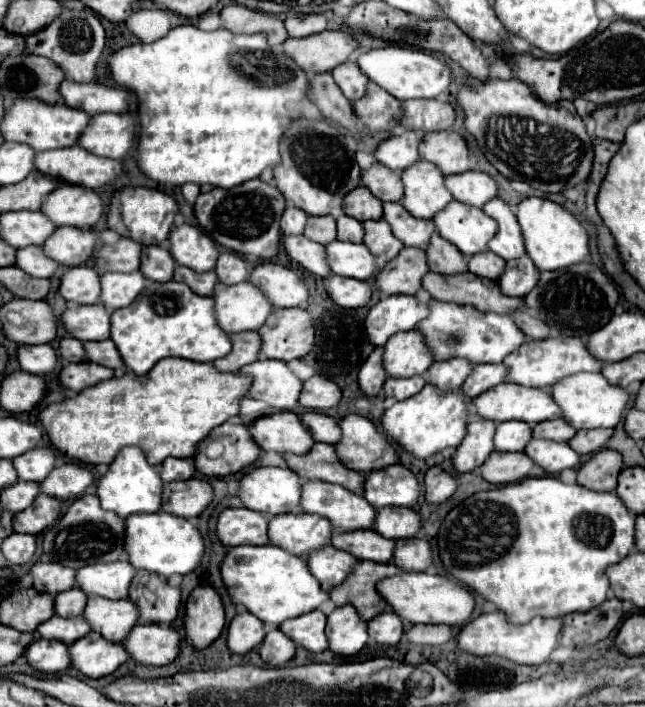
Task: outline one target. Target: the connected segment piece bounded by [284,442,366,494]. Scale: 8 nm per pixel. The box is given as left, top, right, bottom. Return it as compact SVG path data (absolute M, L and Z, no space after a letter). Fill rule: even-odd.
M314 444L314 448L304 456L286 454L286 466L290 466L304 482L308 480L322 480L332 482L348 488L350 492L362 494L364 474L358 474L350 468L346 468L336 454L336 448L332 444Z

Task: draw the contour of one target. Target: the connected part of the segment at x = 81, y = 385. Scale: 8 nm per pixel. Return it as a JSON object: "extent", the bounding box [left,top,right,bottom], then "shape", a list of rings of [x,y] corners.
{"extent":[60,362,114,392],"shape":[[[78,362],[78,364],[68,364],[62,368],[60,372],[60,382],[72,390],[72,392],[82,392],[84,388],[96,386],[98,382],[104,382],[108,378],[114,376],[112,368],[106,366],[98,366],[94,362]]]}

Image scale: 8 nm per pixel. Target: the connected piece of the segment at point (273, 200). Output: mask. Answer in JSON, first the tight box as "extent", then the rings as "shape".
{"extent":[194,178,286,260],"shape":[[[256,178],[240,186],[234,186],[230,190],[212,188],[210,192],[200,194],[194,204],[194,214],[200,226],[208,232],[208,236],[216,240],[220,246],[242,256],[268,260],[278,254],[278,246],[282,238],[280,218],[284,208],[286,208],[286,200],[282,192],[278,192],[276,186]]]}

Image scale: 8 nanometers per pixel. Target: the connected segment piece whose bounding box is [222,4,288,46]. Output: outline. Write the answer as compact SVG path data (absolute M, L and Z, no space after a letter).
M232 4L222 8L222 18L224 18L224 28L236 34L266 32L270 46L280 46L288 38L284 20L268 12L258 12L240 4Z

